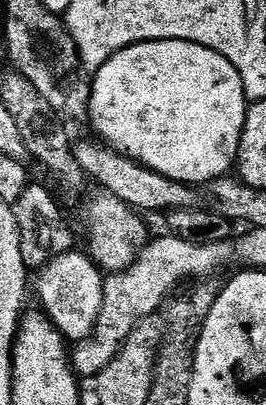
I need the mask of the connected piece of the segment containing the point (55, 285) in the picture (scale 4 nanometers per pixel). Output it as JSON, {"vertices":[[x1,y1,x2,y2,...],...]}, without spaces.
{"vertices":[[74,249,55,257,35,275,35,291,41,298,44,314,49,316,58,331,69,341,84,341,89,338,97,323,99,309,103,305,103,273,88,254]]}

